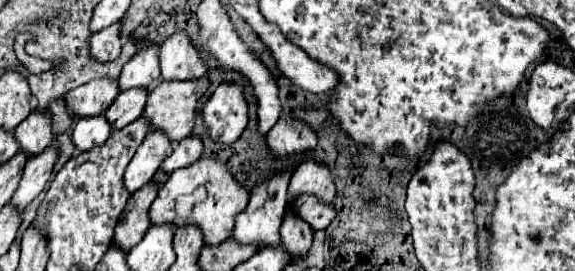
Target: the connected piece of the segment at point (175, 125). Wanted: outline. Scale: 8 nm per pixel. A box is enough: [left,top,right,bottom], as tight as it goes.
[143,79,209,141]

